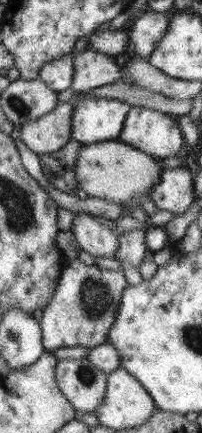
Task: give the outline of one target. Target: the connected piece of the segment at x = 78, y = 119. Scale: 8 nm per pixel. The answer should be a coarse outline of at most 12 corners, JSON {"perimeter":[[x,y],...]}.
{"perimeter":[[115,98],[81,99],[71,139],[117,140],[131,108]]}

